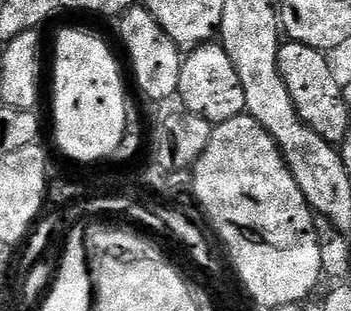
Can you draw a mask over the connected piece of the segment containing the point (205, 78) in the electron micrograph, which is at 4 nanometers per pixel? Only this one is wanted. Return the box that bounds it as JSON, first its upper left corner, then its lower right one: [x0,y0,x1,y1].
[177,43,246,125]

